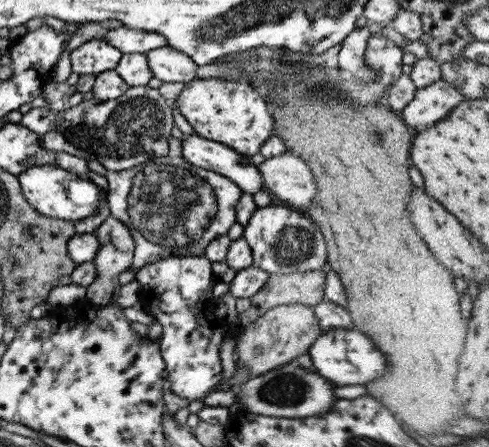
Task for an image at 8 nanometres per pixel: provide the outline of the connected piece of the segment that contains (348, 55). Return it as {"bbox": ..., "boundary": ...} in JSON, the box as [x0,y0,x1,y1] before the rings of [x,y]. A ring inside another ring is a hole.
{"bbox":[337,26,379,82],"boundary":[[[369,26],[351,30],[340,43],[341,49],[337,53],[337,67],[349,71],[358,80],[375,82],[379,78],[379,73],[369,69],[363,61],[367,37],[369,37]]]}

